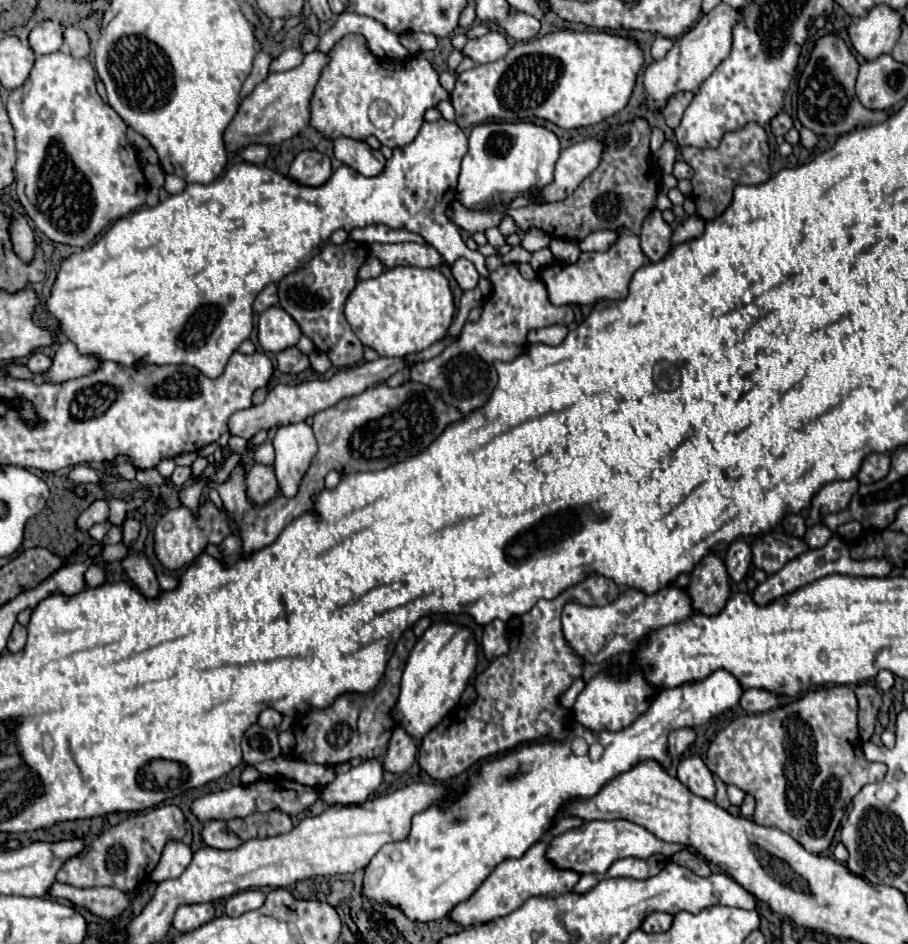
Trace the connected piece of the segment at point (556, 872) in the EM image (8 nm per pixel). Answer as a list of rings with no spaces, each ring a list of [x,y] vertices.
[[[540,841],[532,845],[524,857],[520,859],[506,859],[502,861],[490,875],[488,879],[478,887],[478,891],[464,903],[458,903],[450,911],[450,919],[454,923],[460,923],[462,927],[472,927],[472,925],[482,925],[492,919],[510,915],[514,909],[518,909],[528,897],[534,895],[564,895],[570,893],[572,887],[578,883],[580,875],[574,871],[562,871],[554,863],[546,859],[546,841]]]

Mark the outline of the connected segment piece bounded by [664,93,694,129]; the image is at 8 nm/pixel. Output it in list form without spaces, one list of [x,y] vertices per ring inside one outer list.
[[[680,93],[668,101],[664,109],[664,118],[667,118],[665,122],[671,129],[675,129],[680,124],[684,109],[692,101],[692,97],[694,97],[692,93]]]

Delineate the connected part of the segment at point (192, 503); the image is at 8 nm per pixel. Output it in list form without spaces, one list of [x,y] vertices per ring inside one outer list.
[[[203,481],[193,484],[190,487],[186,487],[179,493],[179,499],[183,506],[188,507],[194,513],[198,512],[200,506],[200,497],[204,488]]]

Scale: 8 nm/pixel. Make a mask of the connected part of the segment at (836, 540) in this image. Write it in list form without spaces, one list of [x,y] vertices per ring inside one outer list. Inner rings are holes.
[[[832,537],[824,547],[820,549],[810,549],[806,553],[802,553],[800,557],[788,561],[776,575],[770,575],[764,583],[760,583],[754,591],[754,601],[758,605],[764,605],[768,601],[774,601],[782,595],[788,595],[792,591],[796,591],[798,587],[804,587],[816,579],[822,579],[824,575],[834,575],[834,573],[840,573],[840,575],[864,575],[864,577],[886,577],[888,573],[892,571],[892,563],[882,557],[882,559],[870,559],[870,561],[856,561],[850,557],[850,551],[844,543],[844,539],[840,537]]]

